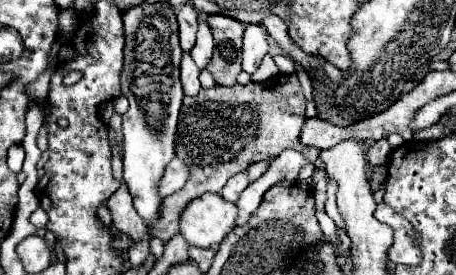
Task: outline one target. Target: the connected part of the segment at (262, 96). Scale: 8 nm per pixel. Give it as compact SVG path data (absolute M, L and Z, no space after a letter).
M297 73L275 75L263 83L251 81L247 85L237 83L233 87L215 85L211 89L201 89L195 97L183 97L175 153L179 159L189 163L191 177L185 183L185 189L165 197L161 221L157 225L147 224L151 237L168 242L179 233L179 217L193 199L207 191L221 191L235 173L247 169L251 163L277 157L287 147L301 149L315 166L320 150L303 147L299 141L299 133L305 121L305 107L307 99Z

